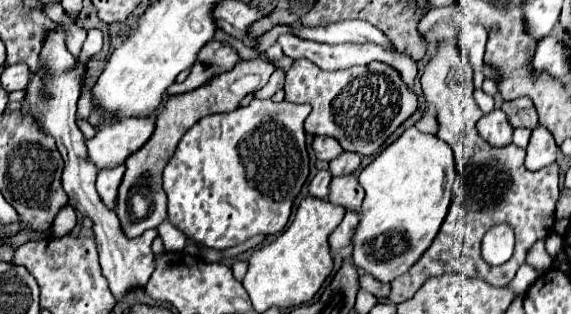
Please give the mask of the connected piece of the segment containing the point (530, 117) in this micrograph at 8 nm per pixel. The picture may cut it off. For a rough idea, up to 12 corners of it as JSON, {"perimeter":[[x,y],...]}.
{"perimeter":[[529,97],[505,101],[501,109],[513,127],[539,125]]}

